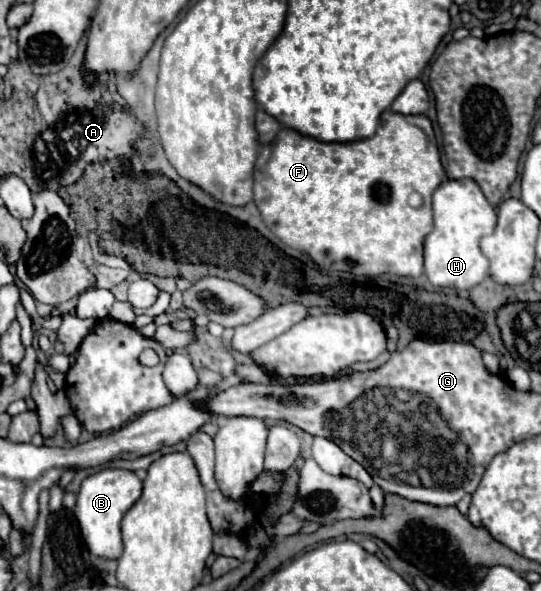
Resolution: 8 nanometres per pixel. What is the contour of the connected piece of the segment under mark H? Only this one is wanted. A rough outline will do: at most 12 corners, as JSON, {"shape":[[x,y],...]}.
{"shape":[[473,179],[433,193],[425,275],[471,289],[487,277],[479,239],[497,211]]}

